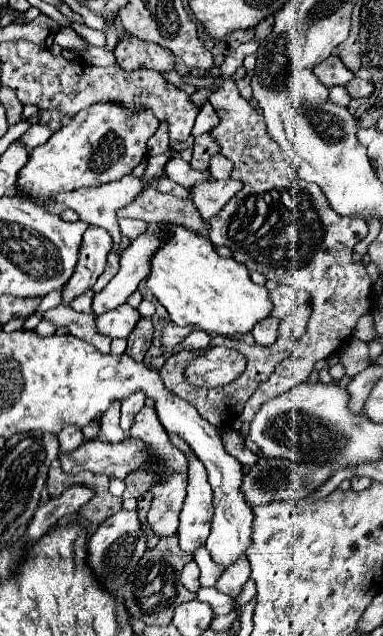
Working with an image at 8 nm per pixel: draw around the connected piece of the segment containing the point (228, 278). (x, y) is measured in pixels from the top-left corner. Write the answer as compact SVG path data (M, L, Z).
M172 224L158 252L152 254L146 286L168 310L172 322L178 326L194 324L208 334L250 332L252 326L272 310L268 290L250 280L246 266L238 264L234 258L218 256L210 240L176 224Z

